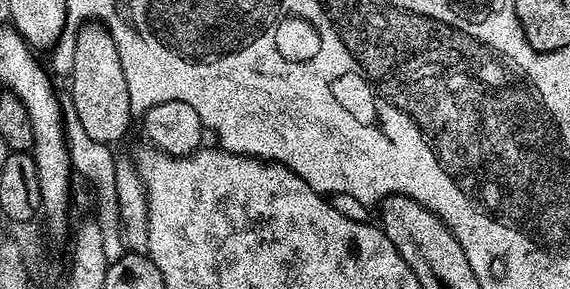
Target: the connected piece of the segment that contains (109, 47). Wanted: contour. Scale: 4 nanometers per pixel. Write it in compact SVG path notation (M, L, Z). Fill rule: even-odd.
M89 21L75 30L76 47L72 60L72 97L70 103L82 119L86 135L103 145L115 146L128 133L132 125L132 100L126 83L126 71L122 71L122 59L110 31L99 21Z

